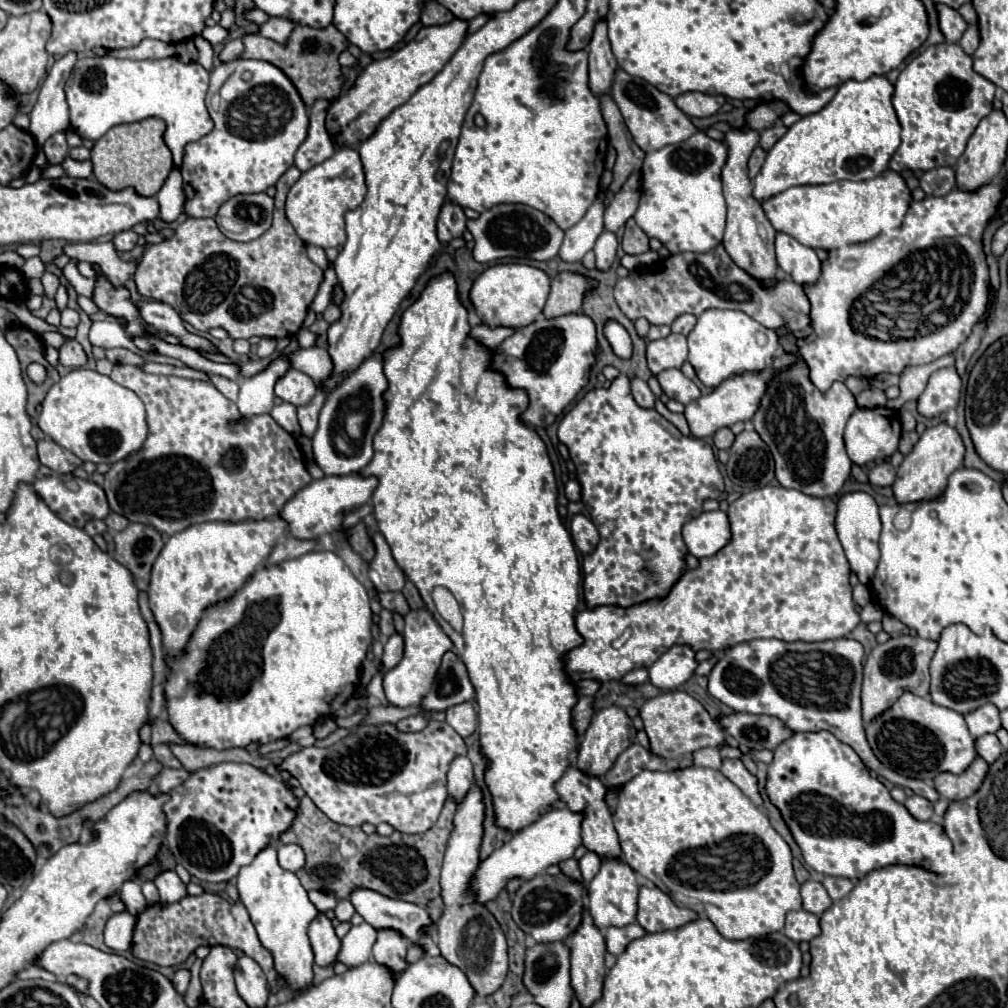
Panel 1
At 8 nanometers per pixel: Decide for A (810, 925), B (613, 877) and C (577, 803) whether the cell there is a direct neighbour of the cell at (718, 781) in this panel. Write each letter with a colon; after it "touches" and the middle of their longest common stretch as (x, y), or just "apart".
A: touches (786, 914)
B: touches (629, 866)
C: touches (616, 832)

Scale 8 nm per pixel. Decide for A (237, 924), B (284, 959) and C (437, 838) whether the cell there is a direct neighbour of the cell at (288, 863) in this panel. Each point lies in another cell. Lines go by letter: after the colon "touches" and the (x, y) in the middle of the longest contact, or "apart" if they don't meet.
A: apart
B: touches (280, 865)
C: touches (303, 852)

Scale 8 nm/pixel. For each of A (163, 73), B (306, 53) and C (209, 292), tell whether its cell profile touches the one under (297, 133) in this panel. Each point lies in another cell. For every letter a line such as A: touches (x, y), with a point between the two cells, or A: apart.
A: touches (210, 117)
B: touches (276, 67)
C: touches (202, 217)

